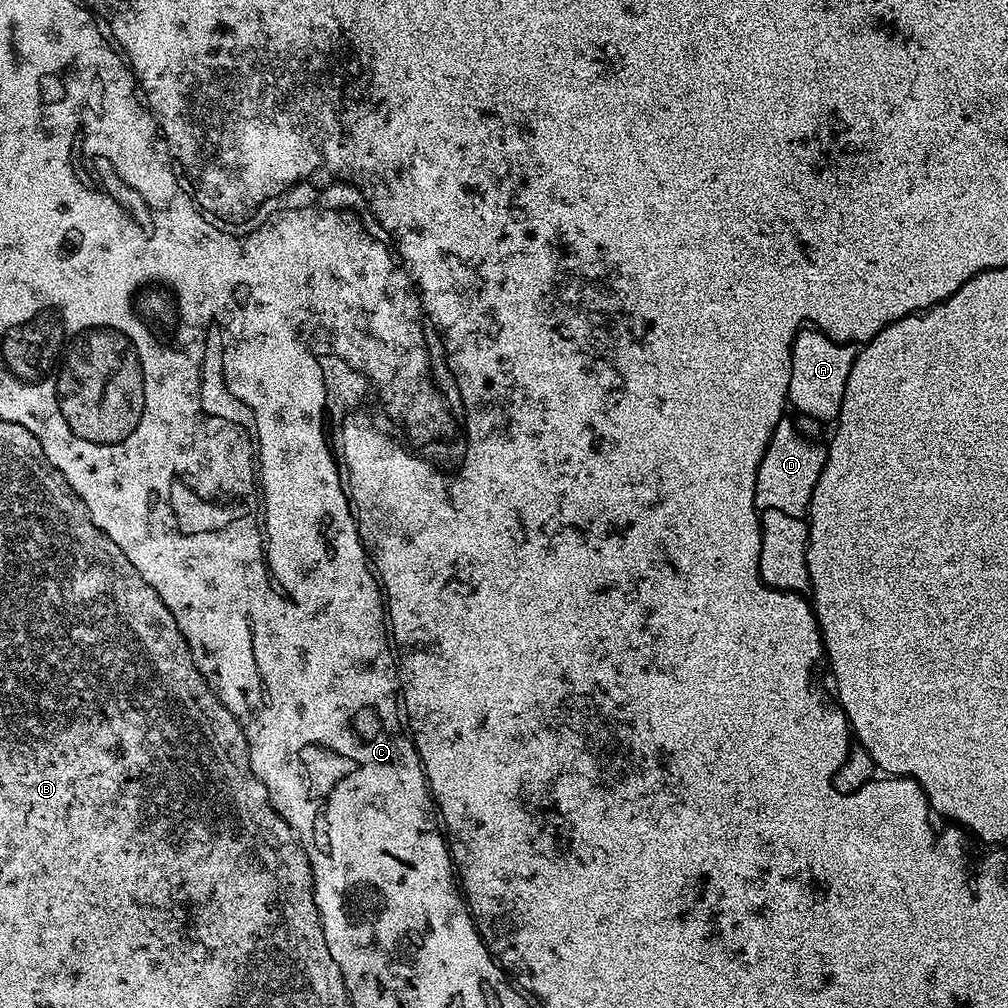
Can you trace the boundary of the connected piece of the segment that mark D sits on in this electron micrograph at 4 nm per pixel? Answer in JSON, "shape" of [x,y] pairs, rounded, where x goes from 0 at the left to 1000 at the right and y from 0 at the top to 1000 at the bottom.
{"shape":[[[782,415],[775,416],[750,464],[748,494],[751,505],[776,506],[776,510],[797,513],[806,503],[808,482],[812,482],[810,468],[815,466],[813,460],[818,455],[819,450],[814,441],[797,437]]]}

